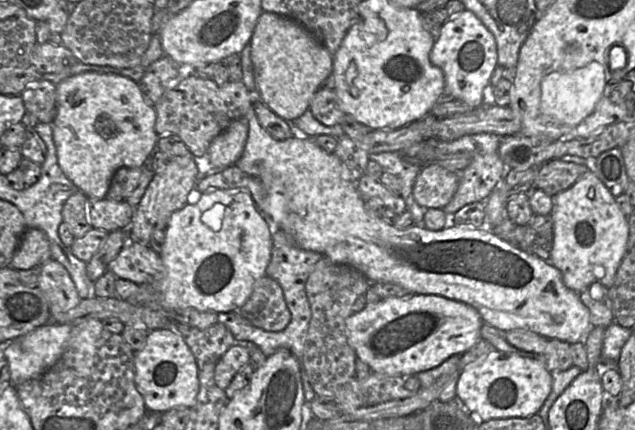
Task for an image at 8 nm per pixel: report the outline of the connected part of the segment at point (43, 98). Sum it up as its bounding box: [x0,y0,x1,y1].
[21,80,56,123]

